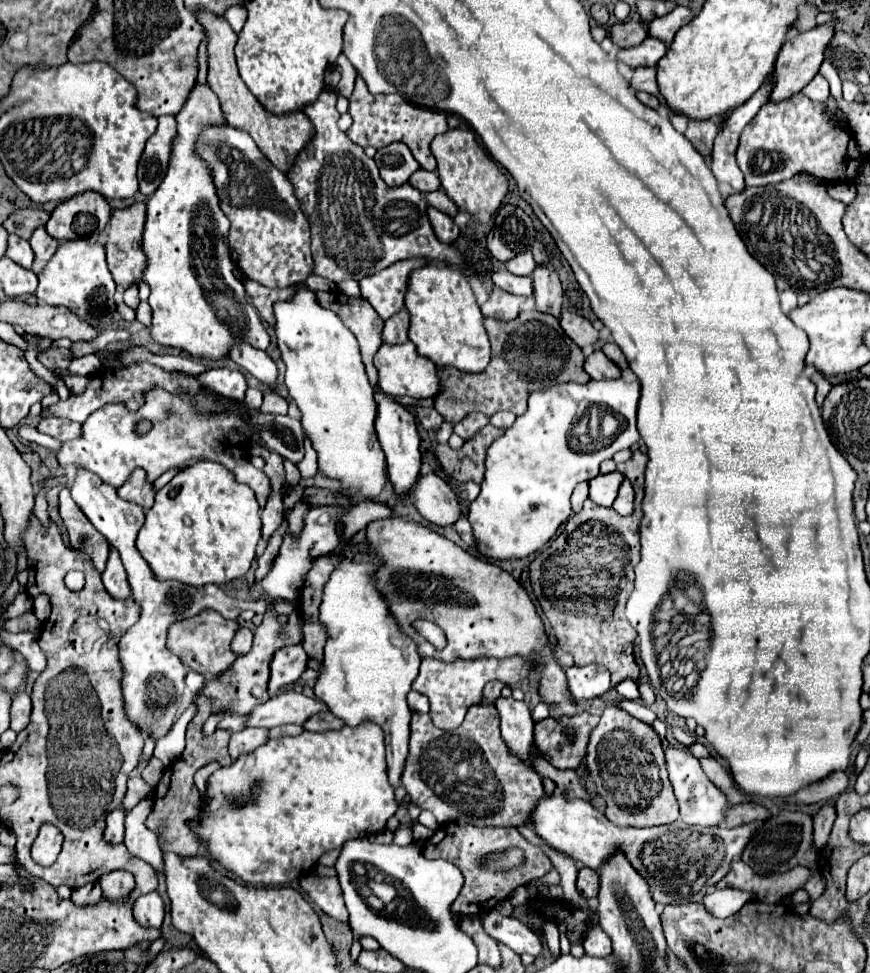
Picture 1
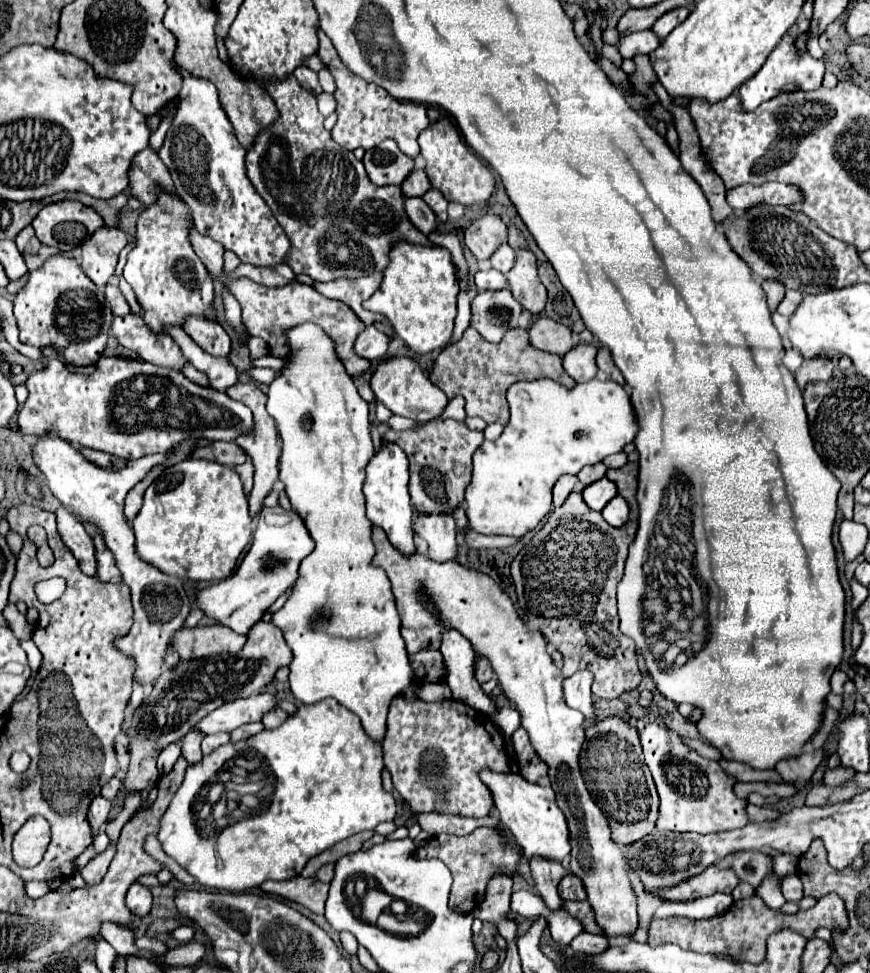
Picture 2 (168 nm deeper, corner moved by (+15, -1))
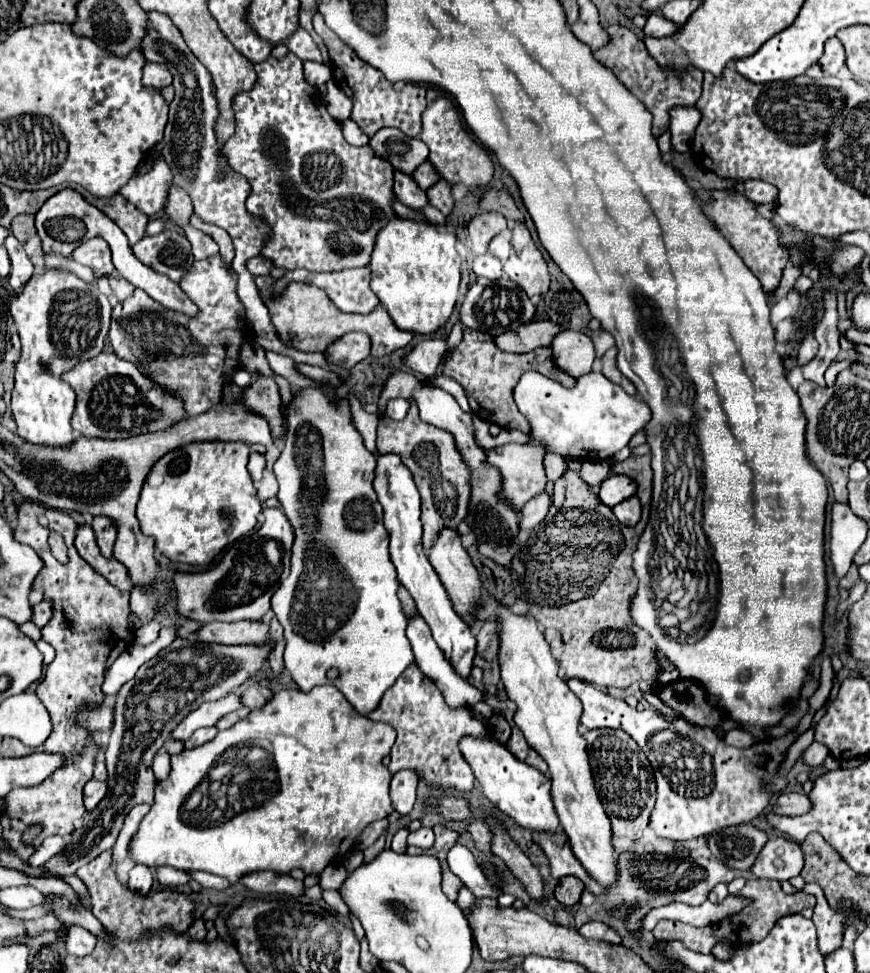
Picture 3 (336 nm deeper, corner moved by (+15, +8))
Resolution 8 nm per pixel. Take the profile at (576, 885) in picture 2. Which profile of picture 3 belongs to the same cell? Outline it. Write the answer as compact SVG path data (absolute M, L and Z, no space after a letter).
M563 877L559 879L557 883L557 889L555 889L555 899L561 903L561 905L567 905L567 907L573 907L579 903L579 897L583 893L585 885L581 879L577 877Z

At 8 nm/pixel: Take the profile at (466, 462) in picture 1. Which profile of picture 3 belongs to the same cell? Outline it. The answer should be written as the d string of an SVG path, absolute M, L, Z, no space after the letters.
M410 404L409 413L403 421L393 421L389 417L381 417L377 429L377 451L379 453L399 453L407 469L415 477L415 485L421 493L421 521L423 521L423 547L425 551L431 547L433 539L443 527L457 527L467 511L471 497L471 477L469 465L461 457L453 435L449 431L437 429L435 425L423 423L419 419L418 409Z

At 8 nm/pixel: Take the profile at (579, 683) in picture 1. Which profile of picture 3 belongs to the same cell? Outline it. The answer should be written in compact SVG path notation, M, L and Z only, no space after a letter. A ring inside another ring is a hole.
M825 657L821 663L821 681L815 695L809 699L811 711L801 719L801 725L795 733L785 735L781 739L765 739L755 743L749 749L727 747L721 737L709 727L691 727L683 719L667 719L655 709L637 711L629 707L623 699L615 699L605 695L597 687L581 681L569 679L569 689L581 699L583 703L583 717L581 723L587 729L609 727L609 729L625 729L647 753L651 767L655 771L657 781L657 803L651 813L651 827L659 837L671 841L689 841L701 835L713 833L721 827L749 823L755 819L771 801L773 793L781 791L787 783L785 777L777 777L777 769L785 759L787 747L809 729L813 713L823 707L831 689L833 689L833 667L831 659ZM773 783L771 793L765 793L763 787Z

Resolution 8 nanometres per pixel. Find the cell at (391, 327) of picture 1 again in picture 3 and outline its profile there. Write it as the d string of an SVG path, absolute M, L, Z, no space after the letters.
M349 333L341 339L337 339L331 347L327 347L327 359L351 369L353 365L357 365L359 361L363 361L365 357L369 357L371 345L369 345L369 337L365 337L365 333Z

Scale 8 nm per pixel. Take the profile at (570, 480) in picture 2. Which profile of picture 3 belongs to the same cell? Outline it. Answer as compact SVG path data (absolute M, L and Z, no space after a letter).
M555 453L545 455L545 471L547 471L547 479L551 483L561 479L565 475L565 469L569 469L569 467L567 467L567 461L563 457L559 457Z

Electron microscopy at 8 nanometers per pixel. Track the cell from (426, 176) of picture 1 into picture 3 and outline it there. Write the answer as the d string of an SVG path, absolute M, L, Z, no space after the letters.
M425 161L425 163L419 165L419 169L415 169L413 179L415 179L415 183L425 191L425 189L429 189L433 183L437 183L441 177L439 177L437 171L433 169L433 165L431 165L429 161Z

